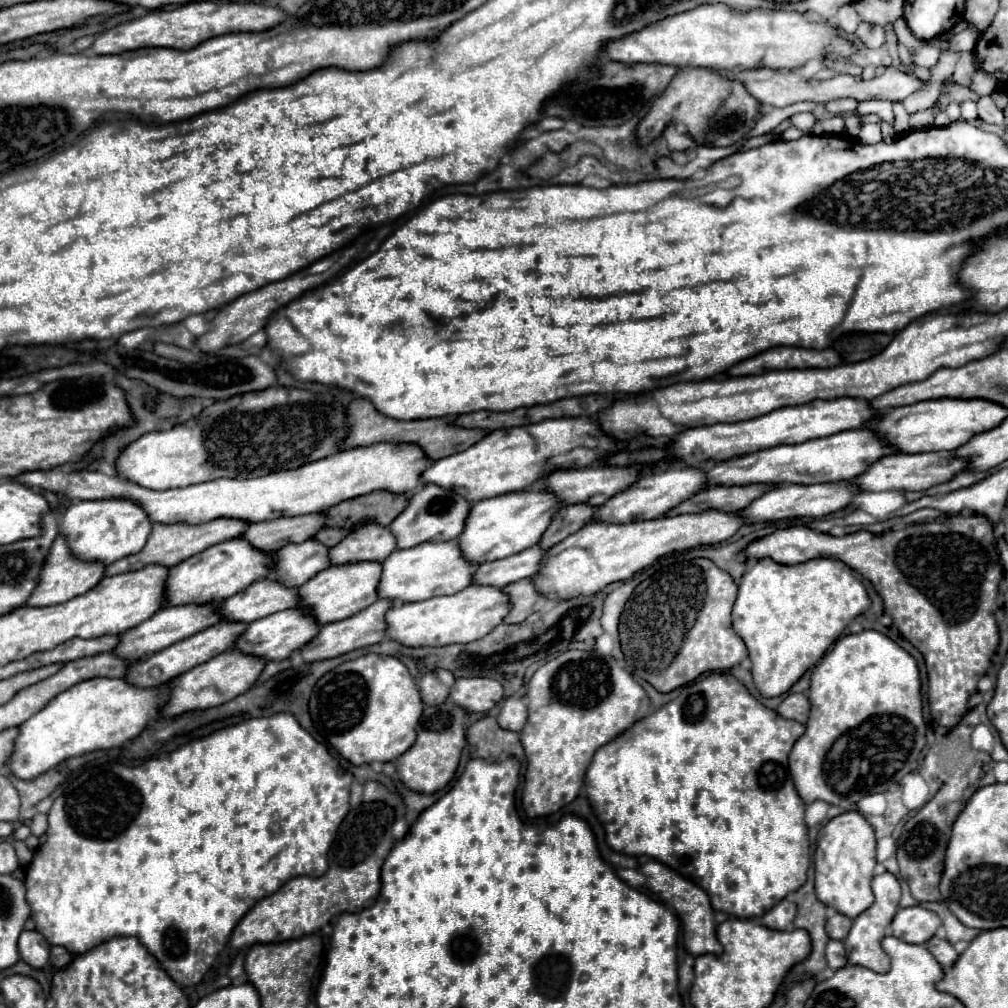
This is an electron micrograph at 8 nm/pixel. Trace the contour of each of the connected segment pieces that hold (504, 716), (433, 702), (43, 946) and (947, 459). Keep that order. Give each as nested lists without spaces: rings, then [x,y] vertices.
[[[517,696],[507,698],[503,702],[501,714],[497,716],[497,722],[505,730],[519,732],[523,728],[523,724],[527,722],[527,704],[523,702],[523,698],[517,698]]]
[[[439,668],[439,670],[427,672],[421,678],[421,684],[419,684],[423,704],[425,706],[437,706],[437,704],[445,702],[453,682],[455,682],[455,676],[449,670],[441,670]]]
[[[23,930],[19,936],[19,954],[33,968],[45,968],[49,962],[49,942],[37,930]]]
[[[927,452],[927,454],[889,454],[873,462],[863,474],[855,478],[861,492],[889,492],[889,490],[927,490],[935,484],[947,482],[951,476],[965,470],[965,460],[957,458],[955,452]]]

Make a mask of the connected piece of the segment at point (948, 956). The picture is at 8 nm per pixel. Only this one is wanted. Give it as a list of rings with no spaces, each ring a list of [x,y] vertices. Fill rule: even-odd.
[[[933,936],[925,946],[929,948],[929,952],[935,956],[935,960],[937,960],[945,970],[951,968],[951,966],[955,964],[955,960],[959,958],[959,954],[953,950],[953,946],[951,946],[947,940],[941,940],[941,938],[937,938],[937,936]]]

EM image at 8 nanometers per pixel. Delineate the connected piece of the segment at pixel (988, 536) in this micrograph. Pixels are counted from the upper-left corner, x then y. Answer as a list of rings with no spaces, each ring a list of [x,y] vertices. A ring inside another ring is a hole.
[[[947,516],[945,522],[919,522],[903,530],[871,534],[859,530],[843,538],[815,532],[807,526],[789,526],[753,542],[743,552],[747,558],[771,558],[779,564],[801,564],[813,558],[835,558],[867,578],[883,598],[885,612],[893,618],[899,632],[925,656],[929,676],[929,708],[935,724],[953,728],[969,710],[969,698],[977,692],[979,678],[987,672],[991,656],[999,646],[995,622],[997,590],[1001,582],[999,554],[993,540],[993,524],[985,516]]]

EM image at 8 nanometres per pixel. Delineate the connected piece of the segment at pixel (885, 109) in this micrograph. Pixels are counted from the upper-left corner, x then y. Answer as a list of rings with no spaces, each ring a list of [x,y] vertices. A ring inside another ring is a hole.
[[[867,100],[867,102],[861,102],[861,104],[857,106],[857,114],[859,114],[859,116],[877,114],[877,116],[883,118],[885,122],[893,122],[891,102],[887,102],[887,100]]]

